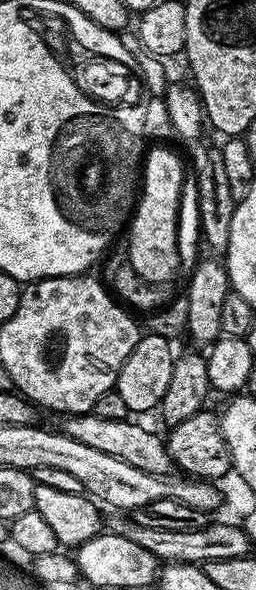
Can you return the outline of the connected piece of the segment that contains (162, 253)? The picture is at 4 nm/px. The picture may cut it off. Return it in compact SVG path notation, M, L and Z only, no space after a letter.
M149 149L142 159L142 186L144 195L136 206L136 215L132 218L132 227L128 230L128 258L127 265L142 276L147 282L171 283L176 269L180 266L180 246L176 243L176 221L180 218L180 193L184 190L184 166L180 158L172 150Z

